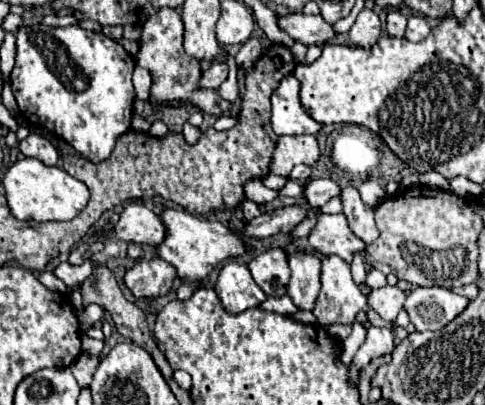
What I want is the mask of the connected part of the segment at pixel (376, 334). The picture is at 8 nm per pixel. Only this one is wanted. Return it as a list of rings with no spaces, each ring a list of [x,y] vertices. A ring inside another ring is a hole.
[[[370,326],[364,344],[358,348],[354,360],[352,360],[352,384],[356,386],[360,380],[360,372],[374,360],[394,350],[394,330],[392,328],[376,328]]]

